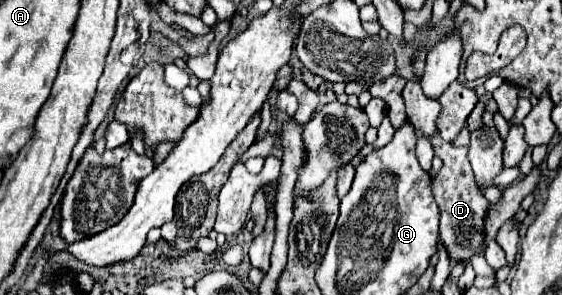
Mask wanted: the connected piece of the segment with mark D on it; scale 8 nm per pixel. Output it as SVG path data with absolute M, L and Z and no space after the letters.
M438 133L430 135L430 143L434 147L434 155L442 159L442 169L432 181L432 191L434 199L440 209L440 237L444 241L444 247L450 255L450 261L470 261L474 253L482 253L484 245L484 217L488 211L488 201L482 195L482 191L474 185L474 173L468 163L468 149L466 147L454 147L446 143Z

